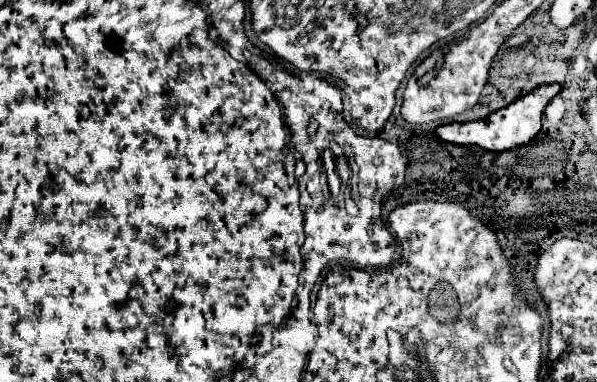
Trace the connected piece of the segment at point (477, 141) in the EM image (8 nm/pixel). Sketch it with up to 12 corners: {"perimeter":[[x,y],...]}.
{"perimeter":[[541,85],[505,109],[435,133],[457,145],[509,151],[541,131],[559,91]]}

